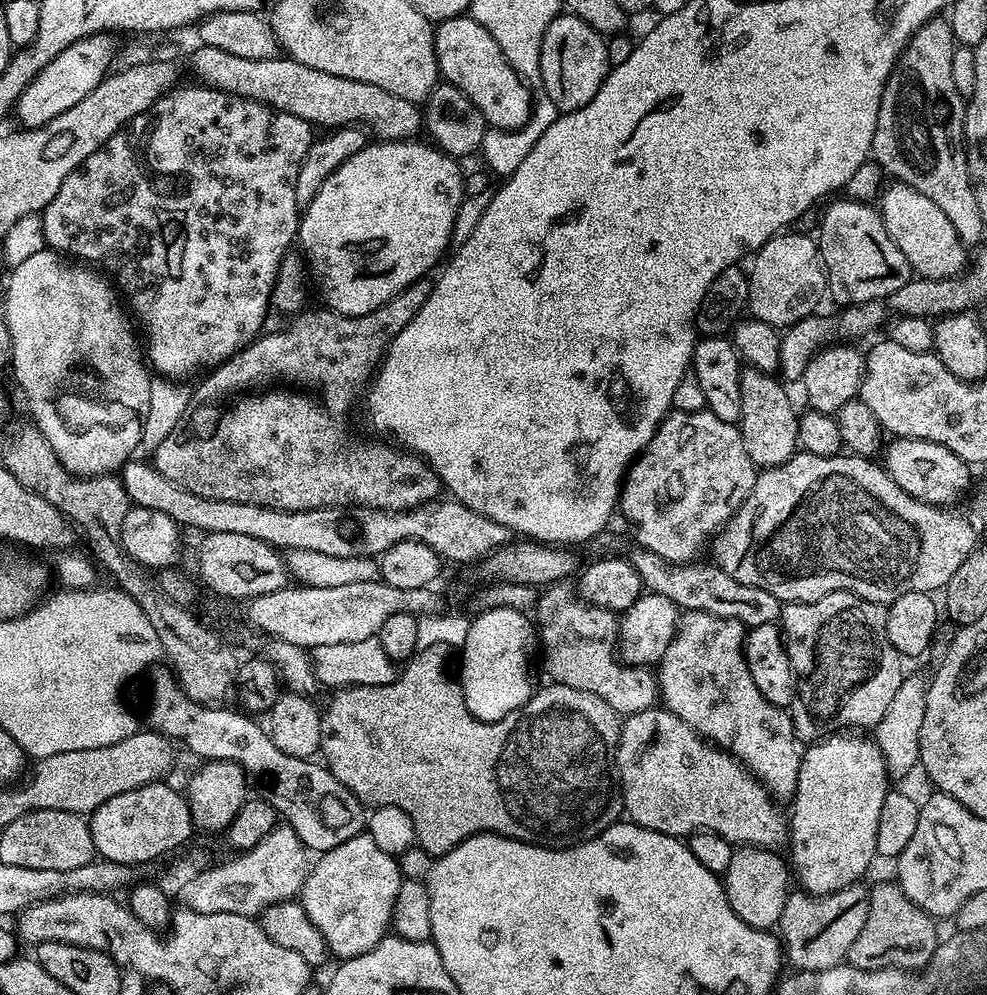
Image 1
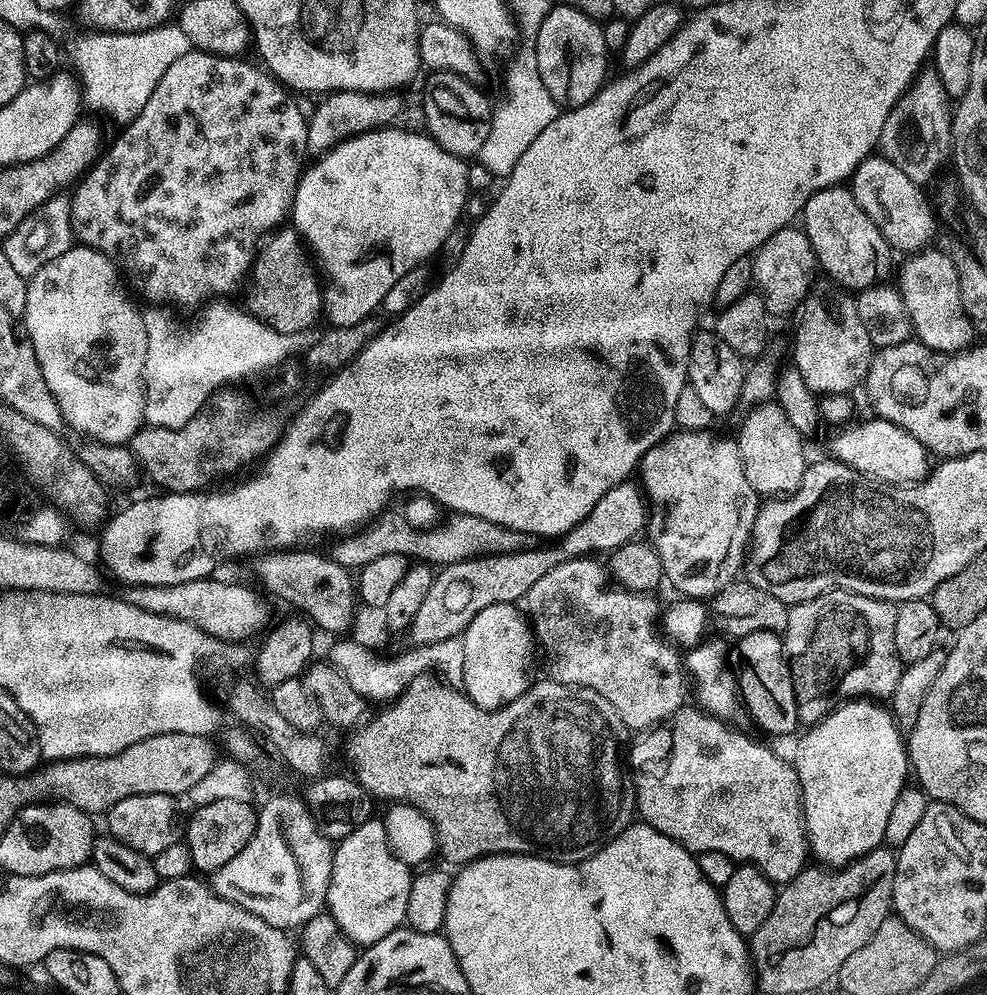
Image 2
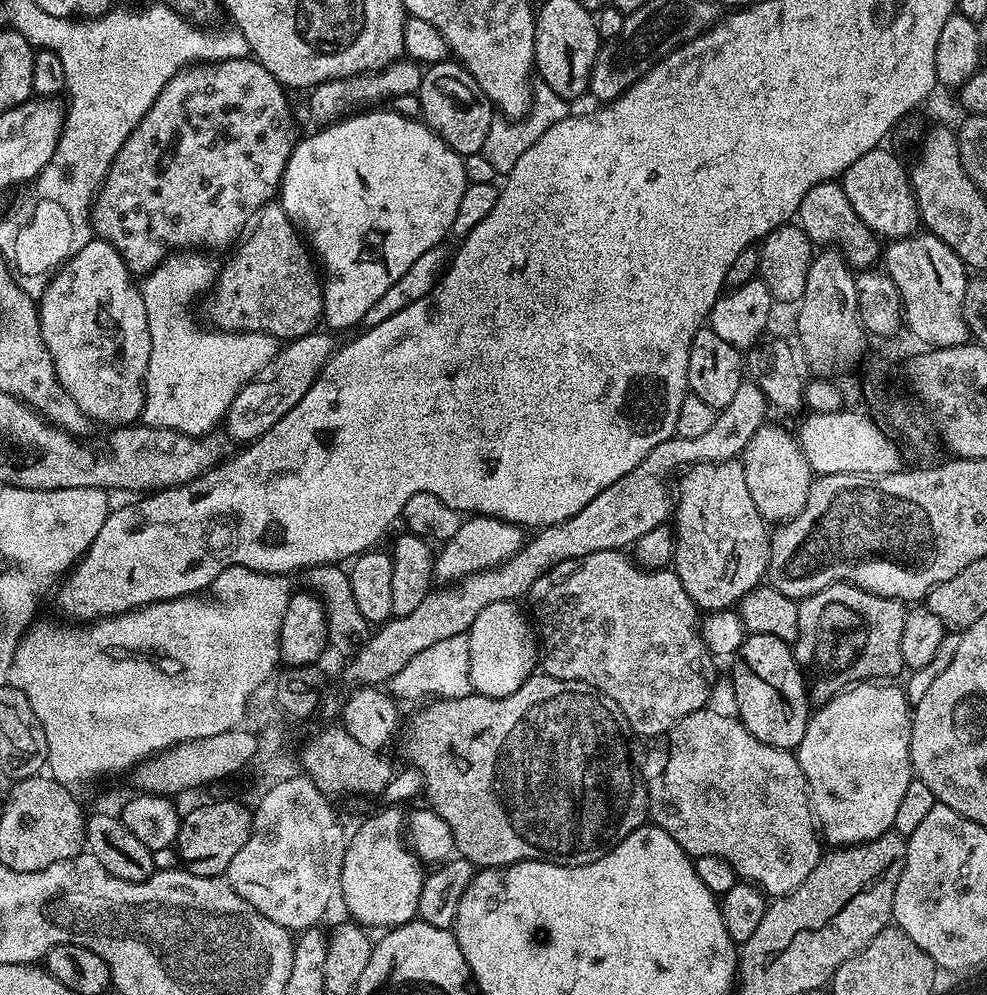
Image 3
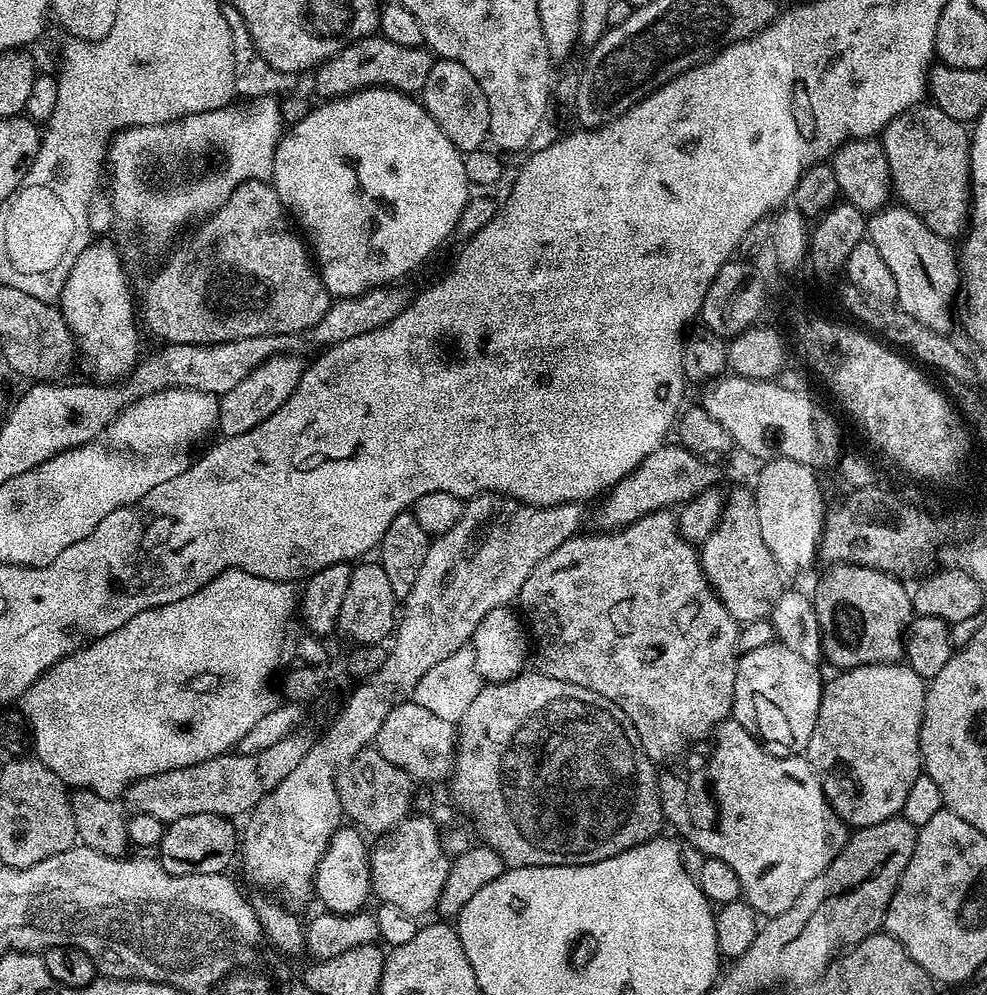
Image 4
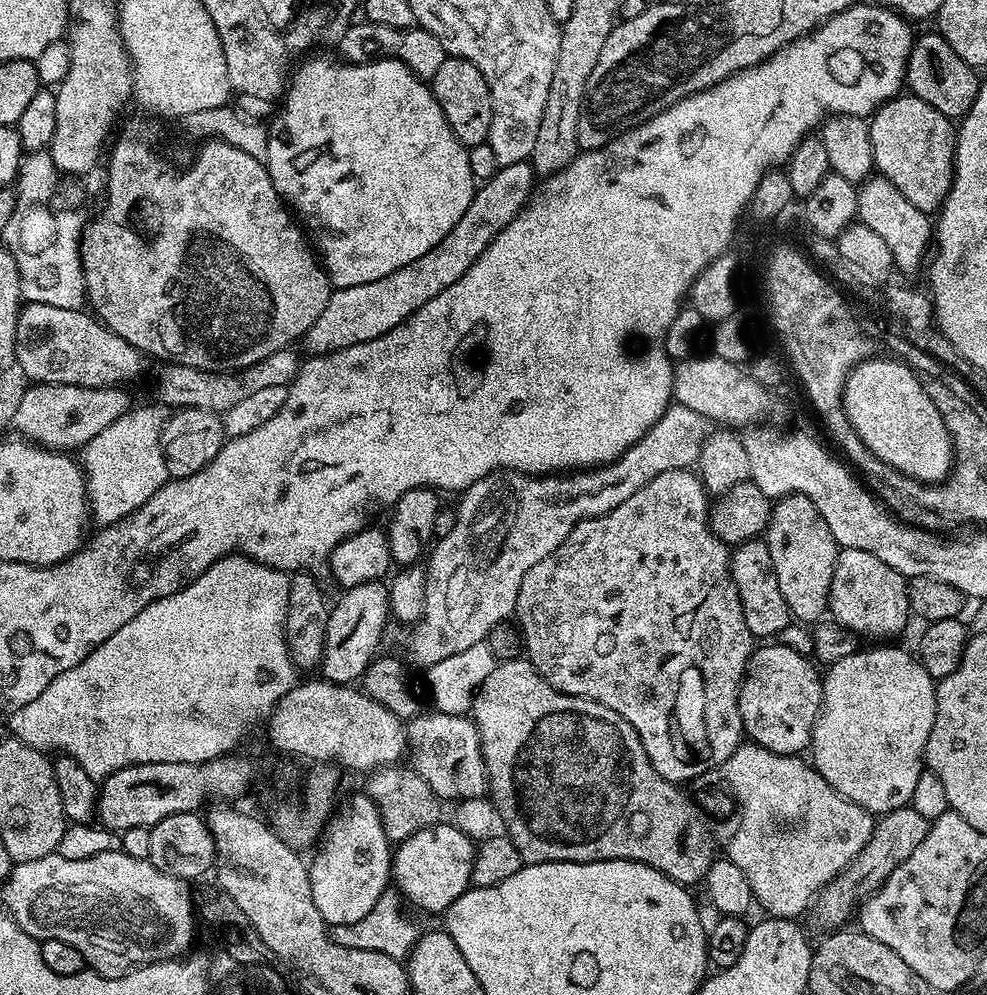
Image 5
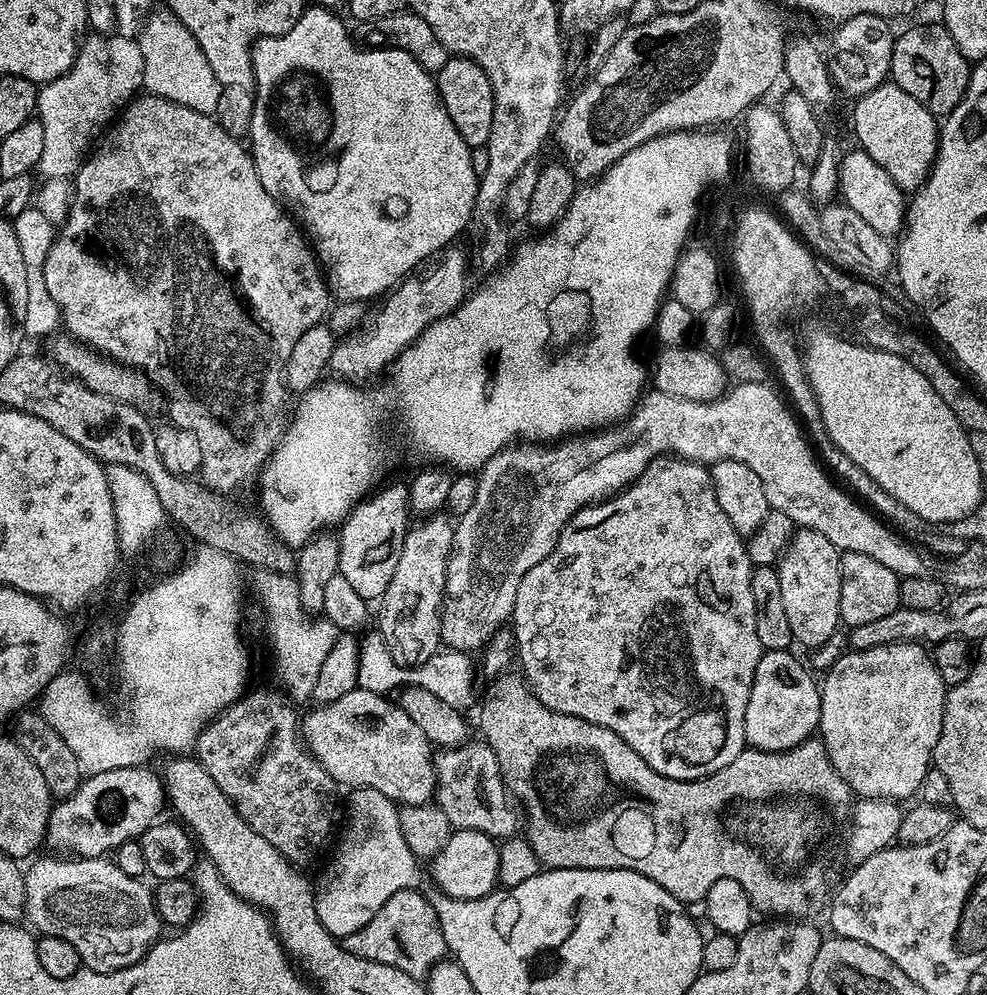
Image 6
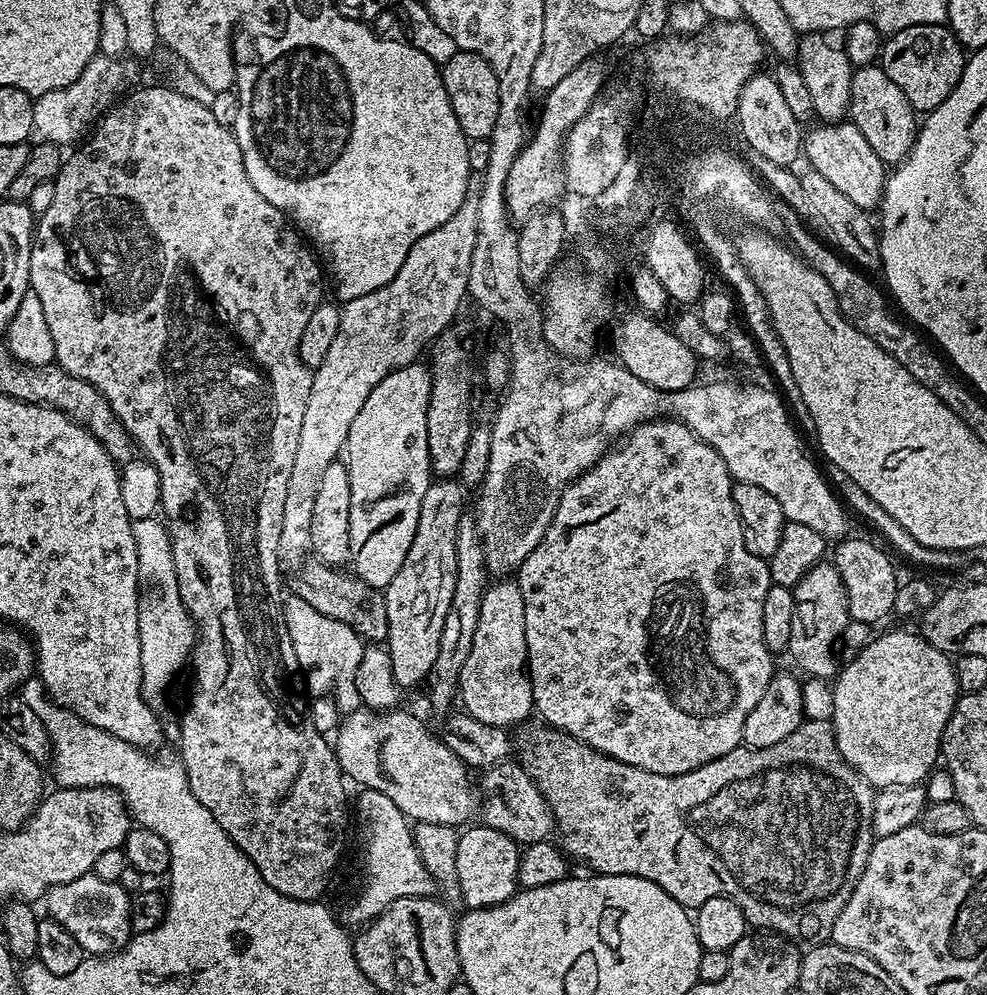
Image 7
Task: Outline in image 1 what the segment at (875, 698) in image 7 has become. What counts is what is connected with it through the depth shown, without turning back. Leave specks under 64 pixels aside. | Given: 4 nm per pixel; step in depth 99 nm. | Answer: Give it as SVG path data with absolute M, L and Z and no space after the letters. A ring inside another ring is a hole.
M837 734L829 736L826 740L813 743L811 747L804 753L803 766L800 768L798 786L796 787L796 795L791 801L792 816L790 815L790 849L792 848L792 860L790 856L790 864L794 869L794 876L800 879L799 887L803 891L811 892L813 895L824 895L830 892L837 892L843 888L849 888L851 884L857 883L861 879L860 876L868 867L871 866L872 860L877 859L876 855L876 839L878 838L878 814L882 810L882 802L884 795L890 790L890 777L888 767L884 764L884 759L880 753L880 747L876 745L875 739L868 740L864 734Z

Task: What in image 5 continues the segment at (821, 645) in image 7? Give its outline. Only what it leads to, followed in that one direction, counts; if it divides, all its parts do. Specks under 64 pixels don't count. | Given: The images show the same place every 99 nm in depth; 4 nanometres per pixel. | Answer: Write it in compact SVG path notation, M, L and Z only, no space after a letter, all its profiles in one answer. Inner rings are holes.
M797 492L779 497L768 519L766 543L770 562L774 562L774 574L778 574L778 590L782 590L782 598L786 598L789 613L800 622L819 621L823 617L820 615L829 611L828 595L838 545L834 534L830 534L830 526L826 526L822 514L818 514L818 506Z

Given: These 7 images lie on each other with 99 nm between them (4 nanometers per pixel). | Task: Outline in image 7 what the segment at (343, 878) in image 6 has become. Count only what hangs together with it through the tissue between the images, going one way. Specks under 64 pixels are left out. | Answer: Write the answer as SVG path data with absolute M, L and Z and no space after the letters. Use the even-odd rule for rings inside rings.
M364 788L361 796L354 800L354 820L360 823L360 840L364 843L364 889L356 896L356 901L348 908L348 916L356 923L363 925L376 919L380 913L385 912L394 900L407 896L431 896L438 892L436 880L430 874L430 870L422 862L414 843L414 828L408 817L382 794L373 788Z

